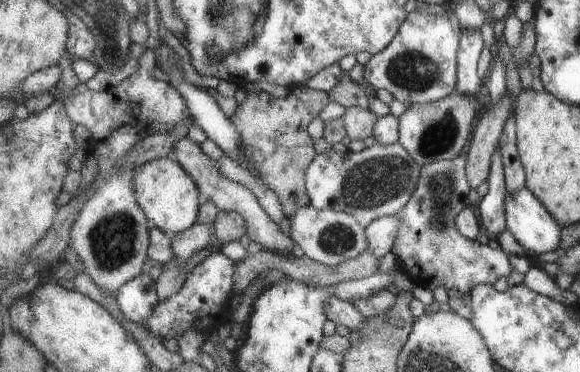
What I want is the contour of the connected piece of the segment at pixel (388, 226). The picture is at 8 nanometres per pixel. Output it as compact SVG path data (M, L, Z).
M390 215L376 219L366 227L366 238L368 239L368 251L376 256L386 256L392 252L399 229L399 219Z

